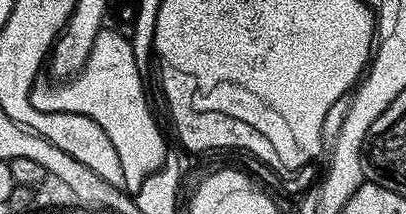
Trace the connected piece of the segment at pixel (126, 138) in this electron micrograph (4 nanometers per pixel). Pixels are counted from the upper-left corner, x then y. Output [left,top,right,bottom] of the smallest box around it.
[39,26,162,194]

